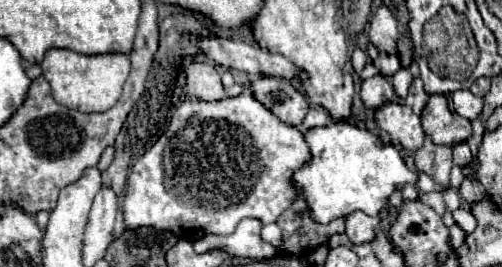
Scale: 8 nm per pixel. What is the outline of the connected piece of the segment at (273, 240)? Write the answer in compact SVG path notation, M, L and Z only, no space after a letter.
M276 223L264 225L262 227L262 239L268 241L270 245L274 245L274 247L280 247L280 243L282 243L282 231L280 231L280 227Z

